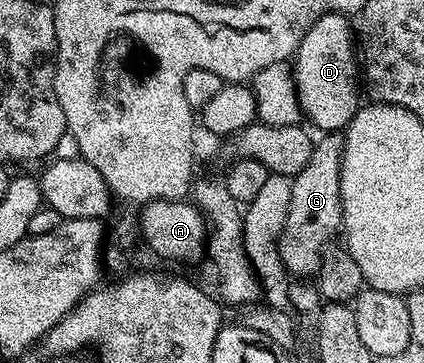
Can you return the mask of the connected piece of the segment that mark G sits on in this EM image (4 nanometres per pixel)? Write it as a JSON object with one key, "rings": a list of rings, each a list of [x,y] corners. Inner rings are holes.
{"rings":[[[329,132],[321,137],[314,141],[307,168],[292,175],[290,207],[278,240],[279,256],[285,271],[297,280],[309,280],[316,275],[325,247],[330,241],[329,230],[341,230],[341,157],[345,143],[337,132]]]}

